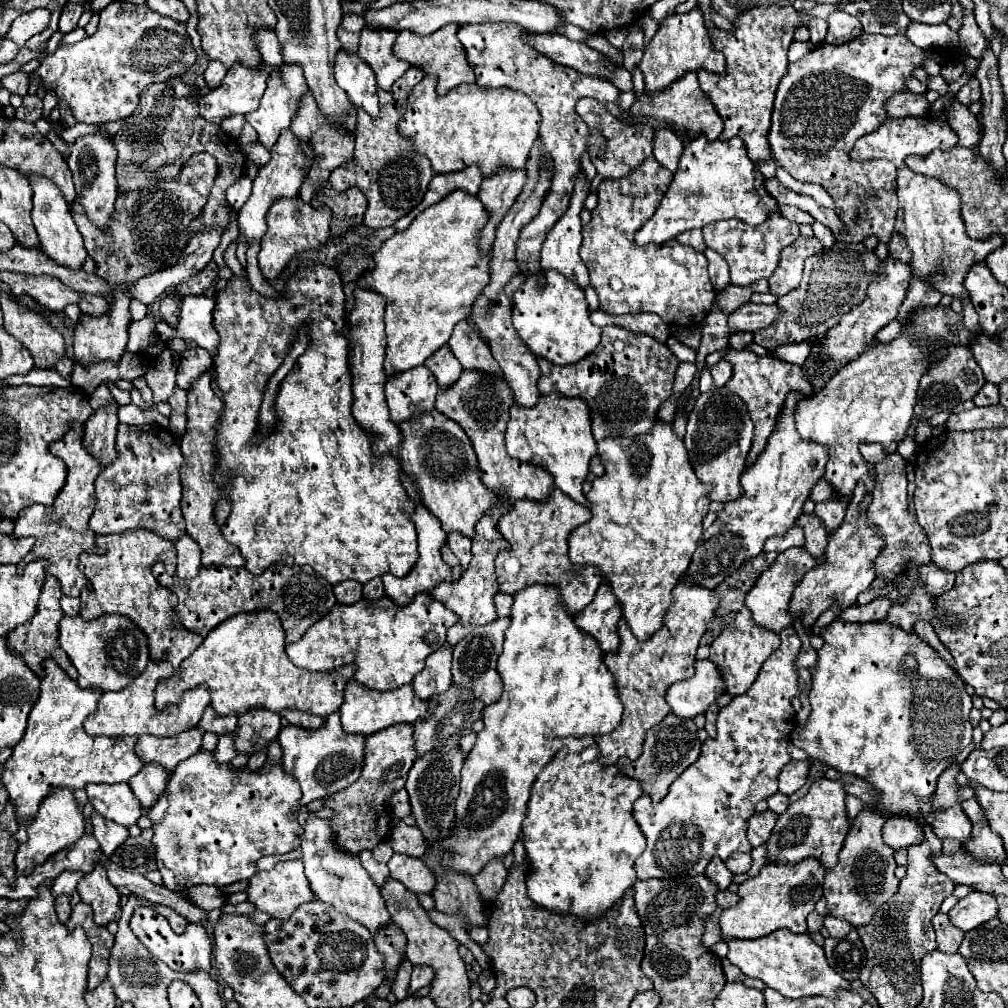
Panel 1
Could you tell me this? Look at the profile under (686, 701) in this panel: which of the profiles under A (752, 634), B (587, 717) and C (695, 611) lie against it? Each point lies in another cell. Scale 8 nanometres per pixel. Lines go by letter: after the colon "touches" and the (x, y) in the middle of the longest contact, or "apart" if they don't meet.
A: touches (720, 672)
B: apart
C: touches (678, 681)

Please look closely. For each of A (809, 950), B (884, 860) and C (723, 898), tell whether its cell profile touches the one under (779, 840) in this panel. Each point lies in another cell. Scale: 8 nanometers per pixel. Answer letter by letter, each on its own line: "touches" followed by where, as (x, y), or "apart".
A: apart
B: touches (841, 848)
C: apart

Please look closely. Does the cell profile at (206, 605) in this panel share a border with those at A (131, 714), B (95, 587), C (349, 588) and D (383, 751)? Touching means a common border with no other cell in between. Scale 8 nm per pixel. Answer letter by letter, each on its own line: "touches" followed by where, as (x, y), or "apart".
A: apart
B: touches (182, 623)
C: touches (333, 594)
D: apart

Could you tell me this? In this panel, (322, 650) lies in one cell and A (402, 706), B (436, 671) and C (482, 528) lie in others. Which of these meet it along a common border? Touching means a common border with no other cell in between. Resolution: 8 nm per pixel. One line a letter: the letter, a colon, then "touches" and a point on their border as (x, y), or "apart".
A: touches (379, 690)
B: touches (425, 661)
C: touches (448, 609)

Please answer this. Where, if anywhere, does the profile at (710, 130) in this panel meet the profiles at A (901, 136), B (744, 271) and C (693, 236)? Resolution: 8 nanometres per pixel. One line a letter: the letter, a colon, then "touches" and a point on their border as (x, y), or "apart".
A: apart
B: apart
C: apart

